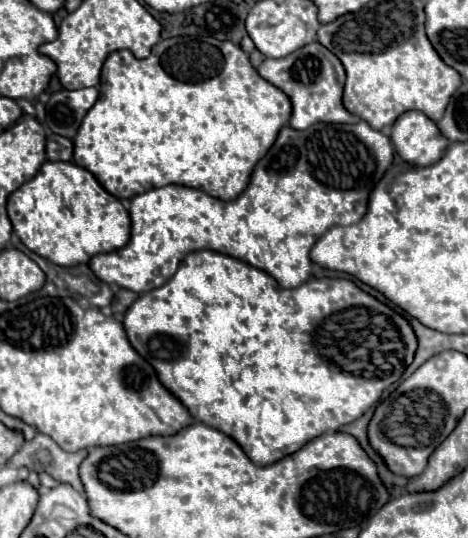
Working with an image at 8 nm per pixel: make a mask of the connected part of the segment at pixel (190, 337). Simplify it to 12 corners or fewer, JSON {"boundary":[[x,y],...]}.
{"boundary":[[189,253],[125,311],[195,421],[275,463],[413,361],[347,279]]}

